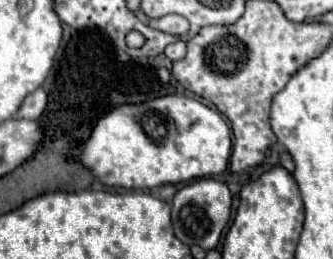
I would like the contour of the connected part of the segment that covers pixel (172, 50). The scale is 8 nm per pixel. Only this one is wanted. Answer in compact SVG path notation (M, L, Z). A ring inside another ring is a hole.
M176 40L172 44L168 44L168 48L164 50L164 54L174 62L174 60L180 60L184 54L186 54L186 42L184 40Z

